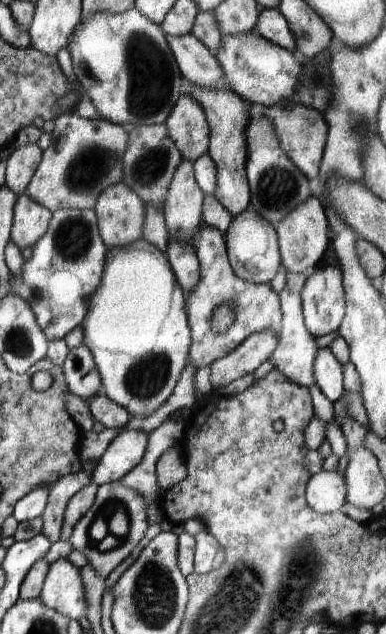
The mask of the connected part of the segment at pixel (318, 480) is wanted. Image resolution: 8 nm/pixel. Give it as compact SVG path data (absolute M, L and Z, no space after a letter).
M324 469L308 481L308 504L320 514L332 514L341 509L346 502L348 489L338 471L328 472Z

